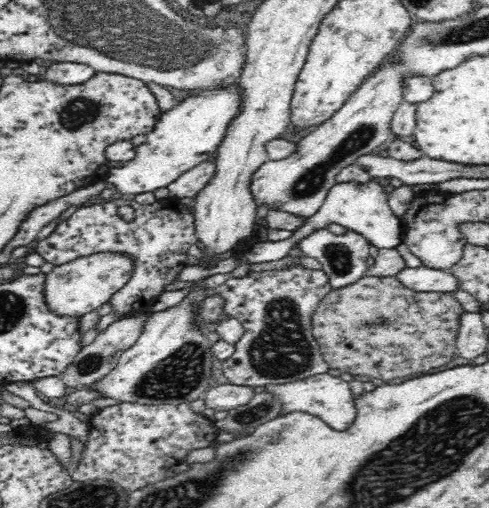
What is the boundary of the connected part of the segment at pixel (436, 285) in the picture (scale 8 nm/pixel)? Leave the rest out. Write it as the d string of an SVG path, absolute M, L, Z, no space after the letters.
M407 267L396 276L407 288L419 292L451 293L460 289L459 279L449 270Z

